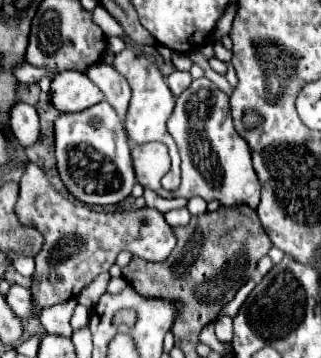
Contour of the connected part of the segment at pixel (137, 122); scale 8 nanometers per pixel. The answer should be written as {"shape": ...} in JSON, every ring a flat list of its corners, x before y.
{"shape":[[124,48,120,54,114,56,112,66,128,80,130,88,132,88,132,100,130,100,130,108,128,108,128,116,126,116,126,132,130,136,130,140,134,144,144,144,144,142,162,142,168,146,170,150,170,158,172,158,172,168,170,172,162,178,162,188,168,192,174,192,180,184,180,156,176,150,174,140,170,138,168,130,166,130,166,122,174,110,174,94,170,92,162,72,158,70,158,66,154,62,150,62,144,56,134,54,132,50]]}

